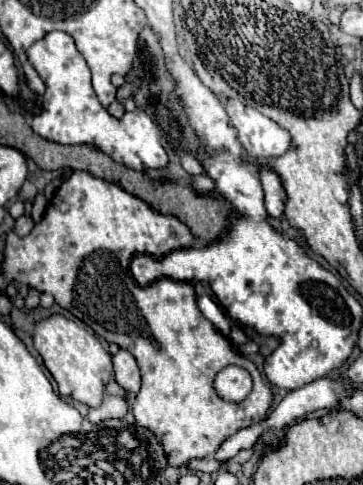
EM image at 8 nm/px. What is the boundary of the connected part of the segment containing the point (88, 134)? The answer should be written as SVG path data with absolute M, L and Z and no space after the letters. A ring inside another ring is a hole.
M60 30L46 34L28 50L28 60L48 86L44 92L44 110L32 120L34 132L58 144L92 144L134 170L144 170L146 166L162 168L166 164L168 158L166 150L160 146L160 130L150 114L134 110L126 112L122 120L116 120L98 102L90 84L88 64L78 52L72 36Z

